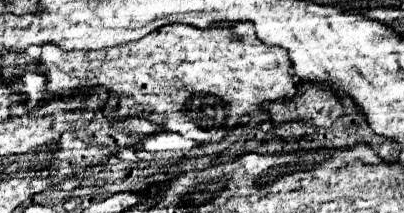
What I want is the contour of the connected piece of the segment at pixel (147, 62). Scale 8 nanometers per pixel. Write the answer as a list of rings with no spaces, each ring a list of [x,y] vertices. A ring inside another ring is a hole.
[[[252,22],[204,30],[168,24],[136,42],[106,50],[66,52],[54,44],[42,44],[40,48],[46,94],[70,96],[82,88],[104,86],[114,94],[134,96],[140,118],[194,142],[218,142],[250,106],[296,94],[296,82],[290,76],[292,62],[286,50],[264,44],[256,36]]]

